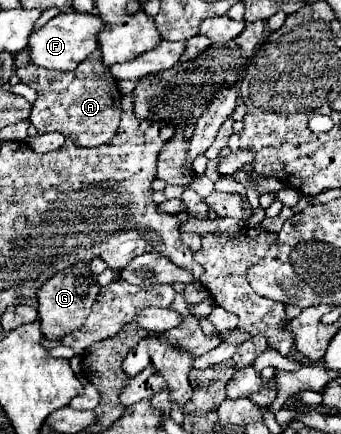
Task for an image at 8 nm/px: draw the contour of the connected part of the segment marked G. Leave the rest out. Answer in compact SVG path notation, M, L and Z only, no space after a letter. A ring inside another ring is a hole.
M75 264L71 268L65 268L65 272L59 272L53 278L49 278L39 290L39 308L37 308L43 336L47 340L63 340L63 336L81 328L87 320L87 314L91 312L91 306L99 290L101 286L97 284L95 274L91 274L89 264Z

